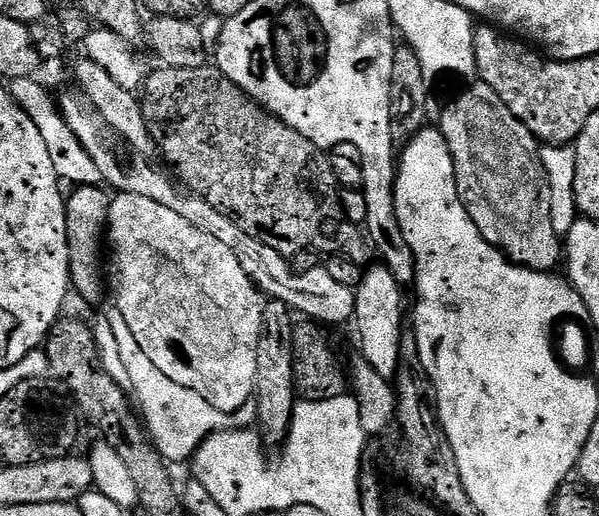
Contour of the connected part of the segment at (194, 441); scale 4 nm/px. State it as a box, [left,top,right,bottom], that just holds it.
[109,309,258,464]

